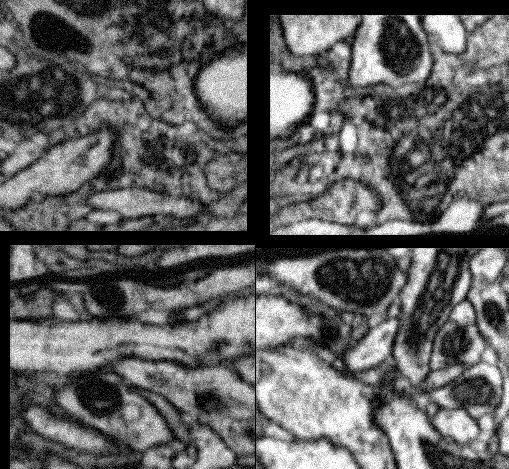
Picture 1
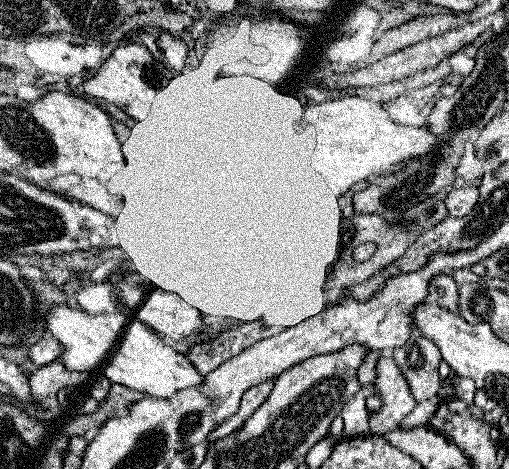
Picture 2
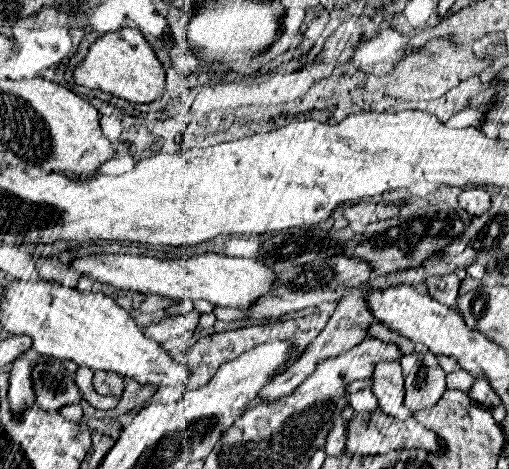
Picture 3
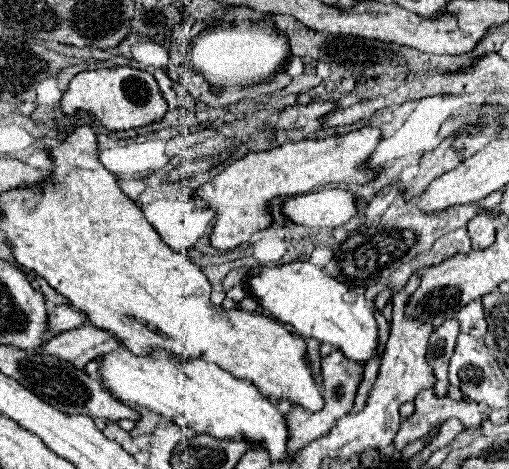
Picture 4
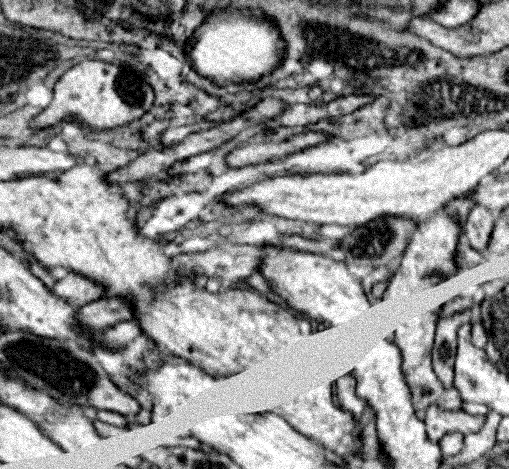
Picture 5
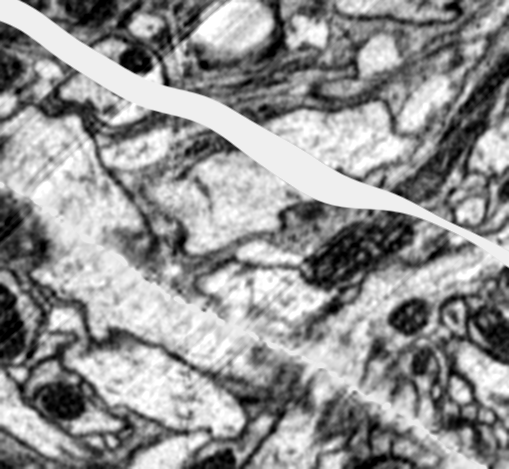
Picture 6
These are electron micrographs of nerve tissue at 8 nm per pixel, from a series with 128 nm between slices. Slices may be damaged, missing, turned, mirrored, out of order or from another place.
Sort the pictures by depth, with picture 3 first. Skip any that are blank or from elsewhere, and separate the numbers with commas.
3, 2, 6, 4, 5, 1

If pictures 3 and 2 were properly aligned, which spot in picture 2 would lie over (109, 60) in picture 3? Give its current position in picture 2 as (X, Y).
(120, 67)

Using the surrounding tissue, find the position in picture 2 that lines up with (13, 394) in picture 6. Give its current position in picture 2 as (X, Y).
(32, 387)

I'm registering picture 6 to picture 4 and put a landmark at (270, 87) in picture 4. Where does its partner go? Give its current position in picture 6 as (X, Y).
(268, 71)

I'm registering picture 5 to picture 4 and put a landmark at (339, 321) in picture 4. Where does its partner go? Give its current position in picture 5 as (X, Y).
(331, 300)

